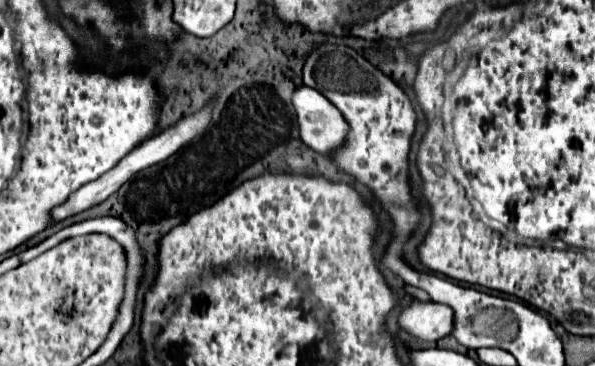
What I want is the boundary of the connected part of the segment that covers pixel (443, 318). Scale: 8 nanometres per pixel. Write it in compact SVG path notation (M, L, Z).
M413 300L409 306L405 306L399 312L397 322L413 338L435 342L451 334L453 310L449 310L445 304Z

